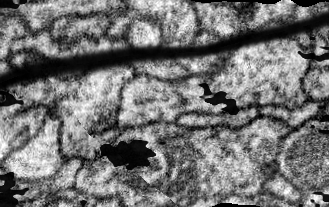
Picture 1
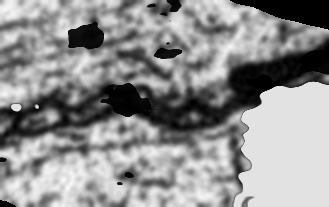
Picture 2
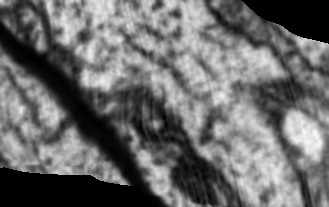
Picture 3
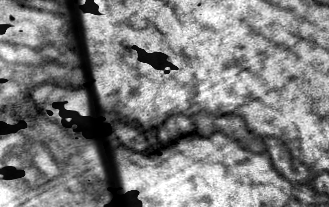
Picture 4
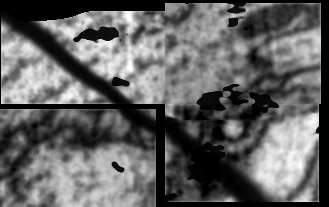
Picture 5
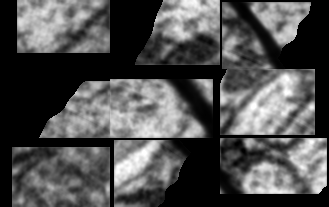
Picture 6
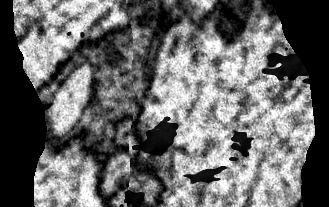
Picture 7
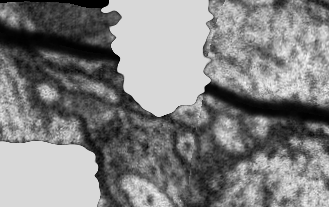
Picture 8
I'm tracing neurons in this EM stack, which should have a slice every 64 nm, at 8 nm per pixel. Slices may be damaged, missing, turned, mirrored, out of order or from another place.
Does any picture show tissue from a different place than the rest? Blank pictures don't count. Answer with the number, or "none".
1

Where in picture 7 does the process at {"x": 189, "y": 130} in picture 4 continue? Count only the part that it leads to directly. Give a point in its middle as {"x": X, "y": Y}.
{"x": 120, "y": 169}

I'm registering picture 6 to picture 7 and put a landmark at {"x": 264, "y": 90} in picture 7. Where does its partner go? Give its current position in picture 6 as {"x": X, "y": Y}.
{"x": 99, "y": 119}

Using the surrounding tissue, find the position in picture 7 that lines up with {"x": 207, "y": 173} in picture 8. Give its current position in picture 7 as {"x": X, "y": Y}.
{"x": 76, "y": 161}

